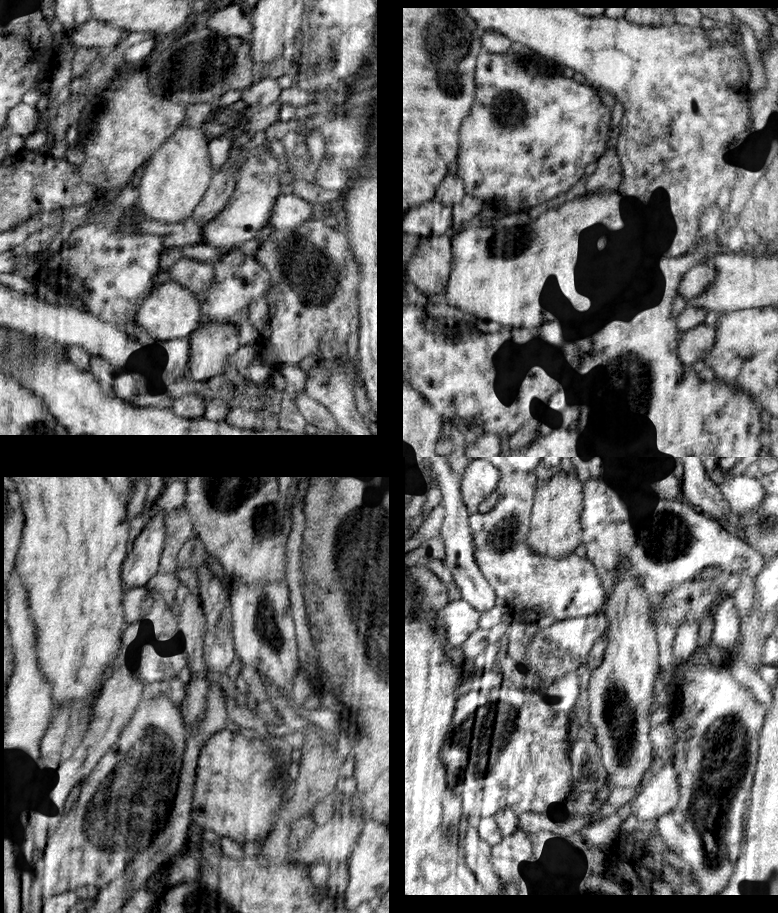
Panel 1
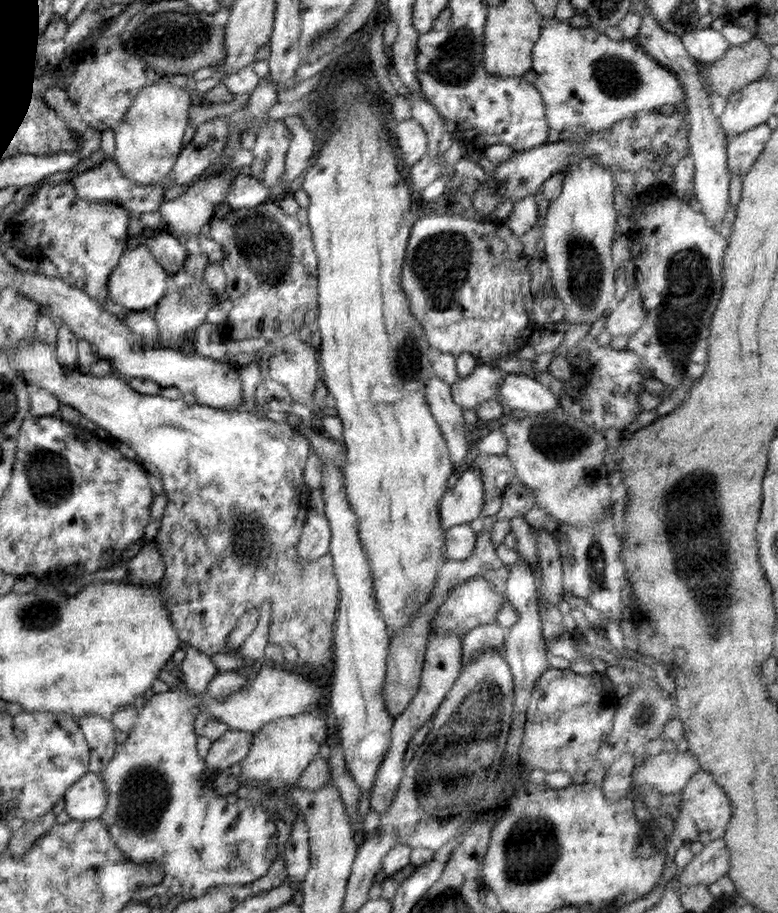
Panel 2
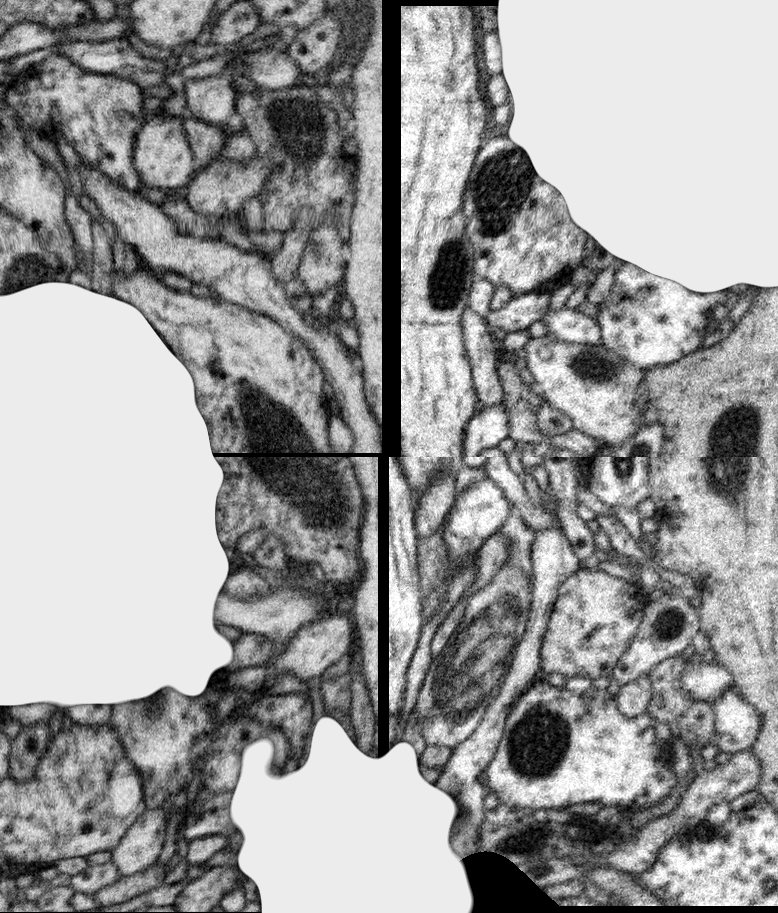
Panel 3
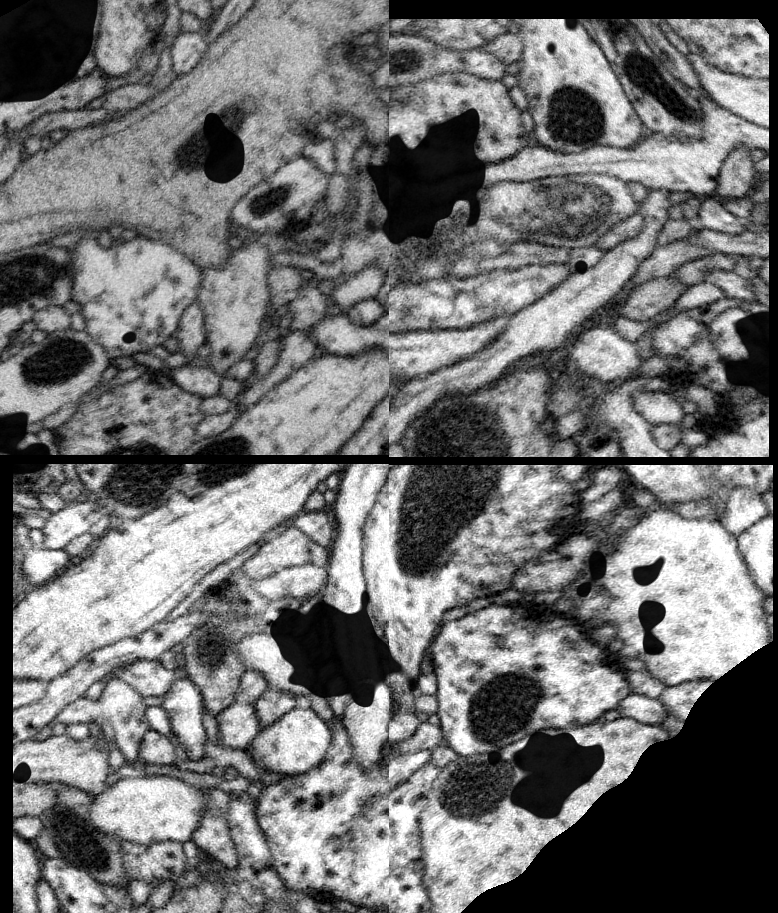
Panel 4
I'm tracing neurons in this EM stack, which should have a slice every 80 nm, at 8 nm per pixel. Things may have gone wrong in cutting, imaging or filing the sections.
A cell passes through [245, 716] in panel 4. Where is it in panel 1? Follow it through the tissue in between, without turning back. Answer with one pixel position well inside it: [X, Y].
[258, 183]

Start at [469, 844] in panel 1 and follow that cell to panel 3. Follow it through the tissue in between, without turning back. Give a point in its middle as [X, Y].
[479, 338]

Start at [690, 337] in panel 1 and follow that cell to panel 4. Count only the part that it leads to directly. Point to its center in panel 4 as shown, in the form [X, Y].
[657, 406]

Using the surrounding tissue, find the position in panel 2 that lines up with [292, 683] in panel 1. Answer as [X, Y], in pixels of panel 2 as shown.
[620, 630]

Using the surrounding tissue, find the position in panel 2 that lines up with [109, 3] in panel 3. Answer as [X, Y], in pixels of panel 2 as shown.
[93, 130]

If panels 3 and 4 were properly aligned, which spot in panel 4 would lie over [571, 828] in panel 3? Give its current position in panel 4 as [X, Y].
[622, 47]

